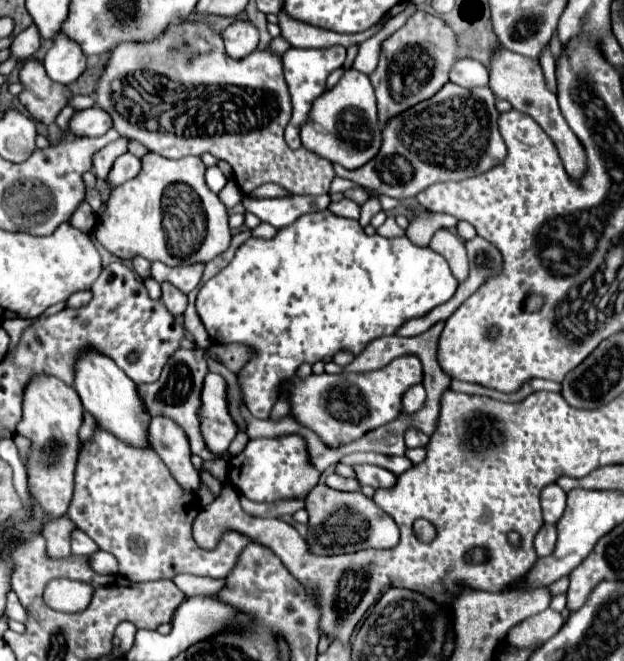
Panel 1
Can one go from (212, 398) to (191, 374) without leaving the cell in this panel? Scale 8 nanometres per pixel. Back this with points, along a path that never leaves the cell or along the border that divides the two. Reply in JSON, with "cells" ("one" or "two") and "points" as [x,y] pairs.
{"cells":"two","points":[[208,372],[201,393],[201,431],[203,439],[207,447],[212,451],[212,454],[225,454],[228,452]]}

